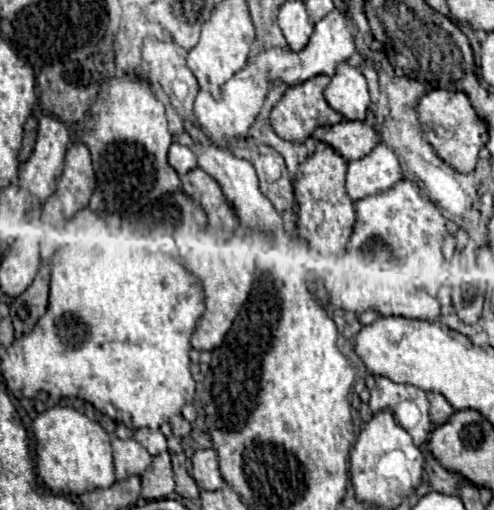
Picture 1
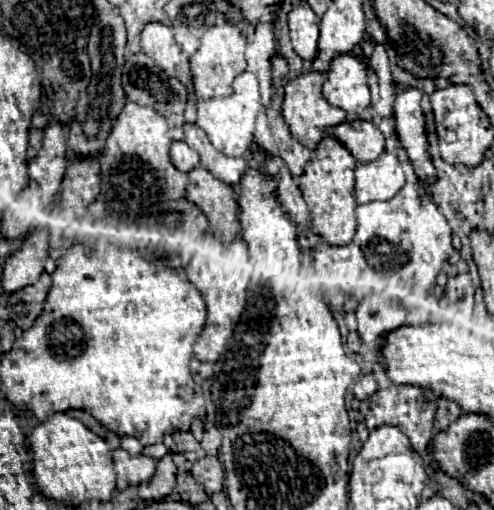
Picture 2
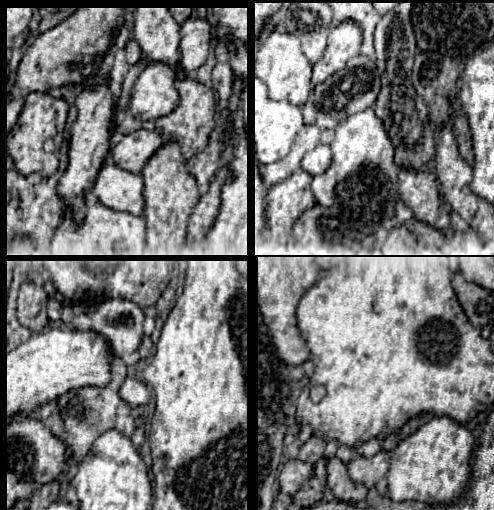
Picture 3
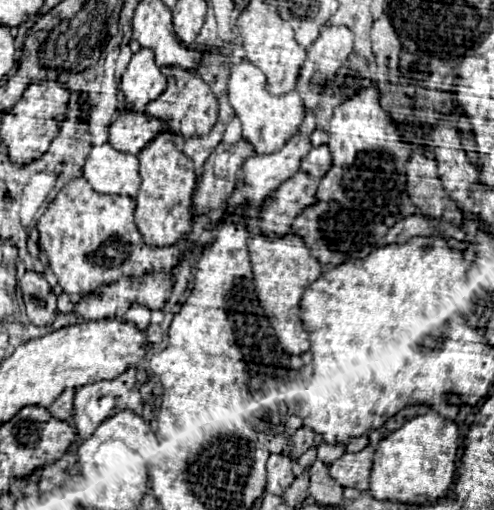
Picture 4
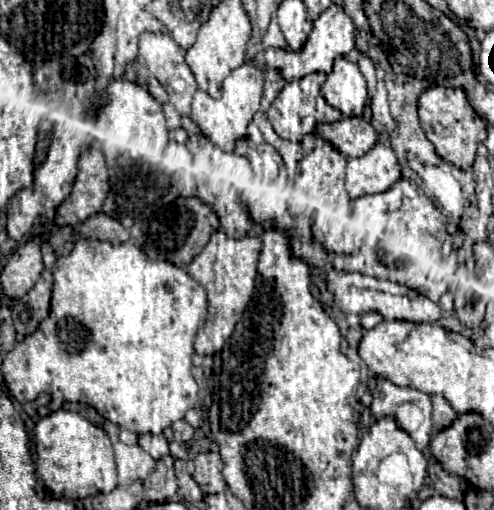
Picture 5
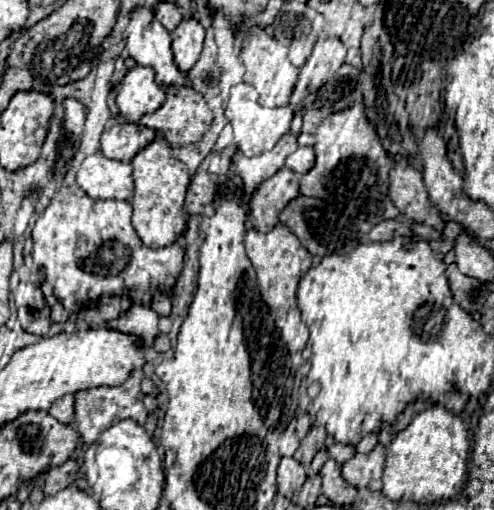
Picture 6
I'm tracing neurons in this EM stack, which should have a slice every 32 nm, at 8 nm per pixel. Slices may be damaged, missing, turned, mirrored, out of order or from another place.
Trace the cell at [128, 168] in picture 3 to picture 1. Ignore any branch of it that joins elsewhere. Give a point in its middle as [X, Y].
[352, 141]

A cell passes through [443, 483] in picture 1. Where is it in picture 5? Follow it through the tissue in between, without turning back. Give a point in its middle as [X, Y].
[448, 485]

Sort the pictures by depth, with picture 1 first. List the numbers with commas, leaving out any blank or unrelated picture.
1, 5, 4, 6, 2, 3

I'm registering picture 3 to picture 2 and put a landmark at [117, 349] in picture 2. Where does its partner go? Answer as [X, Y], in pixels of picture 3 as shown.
[386, 349]

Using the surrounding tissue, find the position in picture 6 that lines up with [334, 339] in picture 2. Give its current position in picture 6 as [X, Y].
[182, 341]

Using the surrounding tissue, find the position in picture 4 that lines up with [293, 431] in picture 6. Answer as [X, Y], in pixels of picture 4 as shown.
[280, 433]

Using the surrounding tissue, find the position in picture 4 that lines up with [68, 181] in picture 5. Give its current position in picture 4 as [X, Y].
[448, 180]

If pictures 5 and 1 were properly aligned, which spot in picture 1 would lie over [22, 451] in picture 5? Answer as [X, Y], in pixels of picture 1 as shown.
[19, 448]

